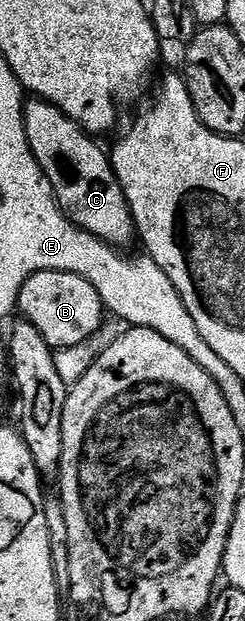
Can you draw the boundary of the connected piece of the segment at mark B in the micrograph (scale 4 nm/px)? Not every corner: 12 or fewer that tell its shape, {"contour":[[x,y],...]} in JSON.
{"contour":[[67,271],[28,277],[16,311],[51,349],[88,341],[100,293]]}

